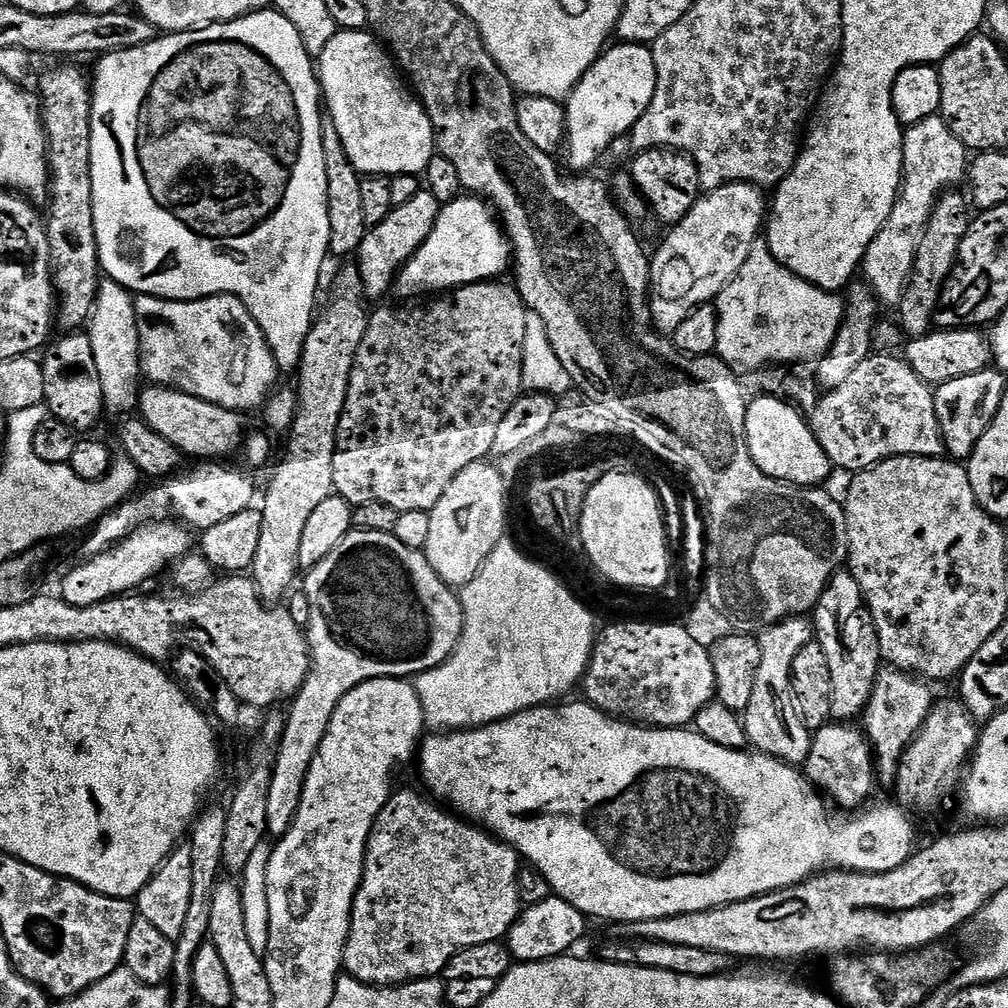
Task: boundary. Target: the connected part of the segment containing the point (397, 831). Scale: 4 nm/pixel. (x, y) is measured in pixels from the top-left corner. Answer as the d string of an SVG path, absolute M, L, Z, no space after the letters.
M397 791L386 807L380 811L376 825L368 839L368 849L364 855L364 880L356 892L356 901L352 904L352 930L348 935L348 945L344 951L343 971L363 984L373 986L399 986L410 984L413 980L436 978L443 973L447 964L462 950L470 946L482 946L482 942L503 941L509 930L520 919L522 899L520 892L520 869L522 857L511 844L489 834L483 827L477 826L451 811L443 812L435 799L427 800L420 792Z

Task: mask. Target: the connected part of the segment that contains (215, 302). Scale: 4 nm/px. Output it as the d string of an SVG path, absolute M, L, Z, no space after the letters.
M137 295L134 303L142 372L147 379L148 376L152 379L149 381L153 385L171 385L200 400L241 414L260 403L261 407L277 387L278 369L268 339L236 296L162 300L158 296Z

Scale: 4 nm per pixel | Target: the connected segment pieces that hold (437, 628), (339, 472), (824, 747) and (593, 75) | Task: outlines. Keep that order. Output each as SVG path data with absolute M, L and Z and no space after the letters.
M353 530L331 554L326 554L326 558L322 558L322 562L318 562L318 566L310 569L307 576L308 581L305 582L304 588L308 591L309 598L312 599L312 625L307 625L306 635L312 650L312 672L303 688L296 693L291 701L290 707L292 709L286 712L284 734L278 745L278 753L280 752L280 754L274 758L270 798L268 799L268 836L272 838L281 838L292 829L292 823L296 821L296 815L300 809L304 783L308 777L312 760L316 756L316 751L320 749L322 738L326 735L330 726L330 718L334 718L334 710L338 710L338 702L343 696L350 694L350 690L354 690L367 680L381 680L387 676L415 678L421 672L429 672L432 668L445 664L460 645L460 639L464 634L464 607L460 605L459 595L449 585L444 584L442 578L438 578L438 574L430 566L430 562L425 558L423 551L410 549L409 546L403 545L393 533Z
M484 280L480 284L467 284L461 288L451 289L447 294L437 295L429 304L420 304L417 308L380 308L377 312L373 311L368 318L368 329L366 330L366 338L362 338L362 346L356 355L354 362L354 370L350 374L350 386L346 394L346 406L344 413L340 419L340 425L337 428L337 448L334 454L334 484L335 495L341 496L349 500L354 506L361 504L369 504L377 500L386 506L394 506L394 510L400 513L406 511L426 511L431 512L432 507L438 502L438 498L442 498L442 494L446 494L446 490L450 486L450 482L454 482L454 478L458 478L458 474L462 474L462 470L466 470L472 464L481 463L485 458L493 455L492 447L494 446L494 438L498 438L498 430L502 426L502 422L506 418L506 414L510 410L510 406L522 394L524 387L524 356L523 343L526 342L526 316L528 309L524 307L524 299L521 298L520 293L516 291L511 283L500 284L504 282L497 282L496 280Z
M829 722L813 733L810 754L802 768L805 779L823 790L843 811L857 811L876 788L875 757L865 731L850 722Z
M616 42L605 47L598 59L586 70L586 74L571 92L568 93L566 107L568 109L568 139L566 153L568 152L569 169L588 170L588 167L615 142L619 136L627 137L632 127L642 118L646 106L650 106L650 98L654 98L656 85L656 67L652 57L652 49L646 44L633 44L631 42Z

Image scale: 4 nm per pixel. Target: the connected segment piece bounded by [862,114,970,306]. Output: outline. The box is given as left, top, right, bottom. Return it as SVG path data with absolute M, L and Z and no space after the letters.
M939 114L904 128L904 174L900 195L894 202L894 210L890 210L890 218L886 218L882 230L878 230L874 242L870 242L862 265L863 279L875 292L881 305L899 305L916 268L918 246L936 201L945 192L960 186L963 180L965 183L969 172L969 149L964 147Z

